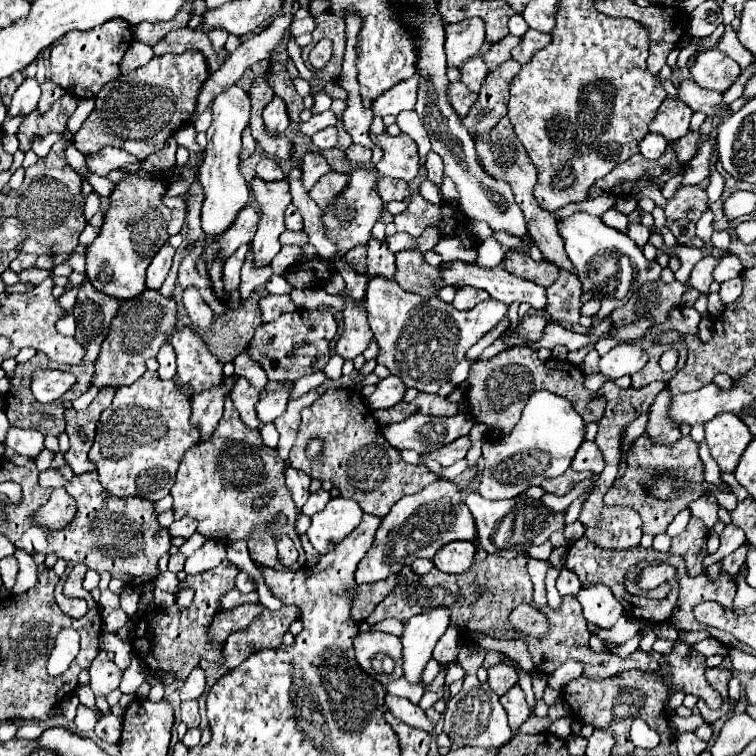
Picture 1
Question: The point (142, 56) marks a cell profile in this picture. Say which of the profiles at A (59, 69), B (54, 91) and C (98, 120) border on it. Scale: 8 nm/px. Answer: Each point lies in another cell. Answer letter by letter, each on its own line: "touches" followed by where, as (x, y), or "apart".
A: touches (124, 55)
B: apart
C: touches (139, 66)

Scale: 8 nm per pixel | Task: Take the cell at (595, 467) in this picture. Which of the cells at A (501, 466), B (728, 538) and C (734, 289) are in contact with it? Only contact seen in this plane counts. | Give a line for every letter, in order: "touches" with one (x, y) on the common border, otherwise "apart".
A: touches (575, 454)
B: apart
C: apart

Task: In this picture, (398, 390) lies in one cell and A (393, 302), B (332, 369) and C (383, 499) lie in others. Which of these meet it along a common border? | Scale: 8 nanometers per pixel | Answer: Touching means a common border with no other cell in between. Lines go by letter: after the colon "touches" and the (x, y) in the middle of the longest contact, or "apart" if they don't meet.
A: touches (401, 379)
B: apart
C: touches (367, 404)

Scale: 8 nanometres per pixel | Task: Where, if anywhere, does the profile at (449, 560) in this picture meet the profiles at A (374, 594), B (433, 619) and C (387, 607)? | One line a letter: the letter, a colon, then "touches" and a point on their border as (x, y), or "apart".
A: apart
B: apart
C: touches (454, 573)

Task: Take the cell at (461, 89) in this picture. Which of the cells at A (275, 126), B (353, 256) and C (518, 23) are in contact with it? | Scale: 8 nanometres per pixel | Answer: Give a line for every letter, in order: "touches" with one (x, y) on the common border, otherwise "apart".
A: apart
B: apart
C: apart

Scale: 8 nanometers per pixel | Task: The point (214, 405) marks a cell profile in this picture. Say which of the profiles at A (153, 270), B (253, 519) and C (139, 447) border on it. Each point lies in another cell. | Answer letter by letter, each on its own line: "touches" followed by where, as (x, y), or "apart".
A: apart
B: touches (219, 420)
C: touches (191, 420)

